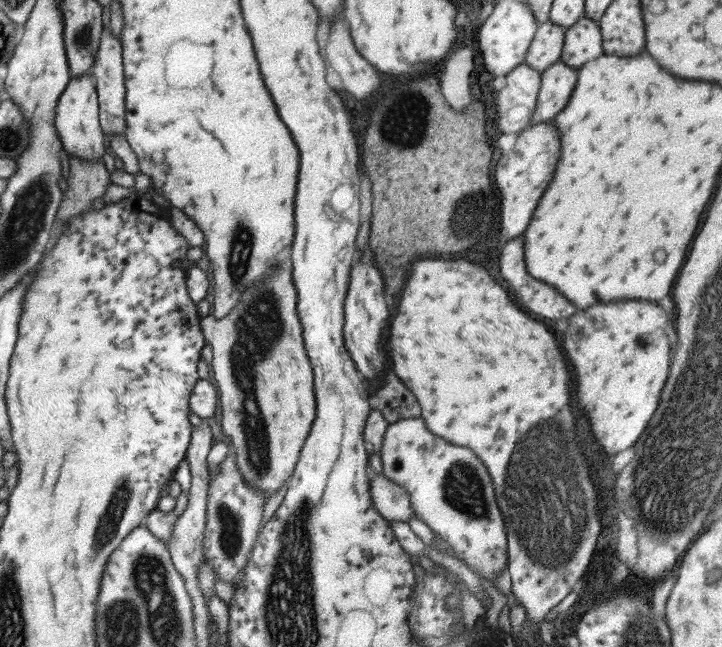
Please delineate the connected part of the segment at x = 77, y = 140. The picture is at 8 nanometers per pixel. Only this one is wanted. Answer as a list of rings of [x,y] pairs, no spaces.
[[[89,72],[69,79],[55,103],[53,127],[57,139],[61,142],[61,148],[65,150],[66,157],[73,156],[77,160],[87,160],[87,162],[103,160],[105,142],[103,142],[103,134],[99,127],[95,82]]]

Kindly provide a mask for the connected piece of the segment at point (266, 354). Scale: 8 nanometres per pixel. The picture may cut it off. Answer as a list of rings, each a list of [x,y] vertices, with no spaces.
[[[279,264],[265,279],[241,292],[241,300],[229,312],[229,318],[199,320],[198,325],[204,342],[211,346],[211,374],[220,394],[222,410],[221,430],[231,440],[239,475],[247,487],[269,498],[292,476],[299,451],[315,418],[315,399],[312,368],[303,348],[302,328],[297,318],[297,294],[292,284],[291,267],[285,269]]]

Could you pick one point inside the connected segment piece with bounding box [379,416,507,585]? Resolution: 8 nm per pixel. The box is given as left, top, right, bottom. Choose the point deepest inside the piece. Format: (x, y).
(450, 491)

